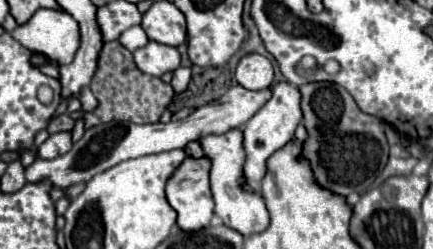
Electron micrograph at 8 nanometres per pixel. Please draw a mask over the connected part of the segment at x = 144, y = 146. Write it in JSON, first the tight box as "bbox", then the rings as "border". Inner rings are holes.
{"bbox":[25,85,271,189],"border":[[[233,85],[219,101],[195,109],[189,117],[181,121],[153,123],[153,125],[137,125],[137,123],[121,121],[121,123],[105,123],[105,125],[91,127],[73,145],[69,153],[59,155],[55,159],[35,159],[35,163],[25,169],[25,179],[27,183],[39,183],[43,179],[49,179],[53,187],[59,187],[59,189],[67,189],[77,183],[87,183],[91,181],[93,175],[103,173],[119,165],[121,161],[143,157],[143,155],[153,155],[153,153],[163,153],[171,149],[183,149],[189,141],[197,141],[203,135],[209,135],[209,133],[221,135],[229,129],[241,127],[247,119],[251,119],[259,111],[259,107],[265,105],[269,97],[271,97],[269,89],[249,91],[241,85]]]}

